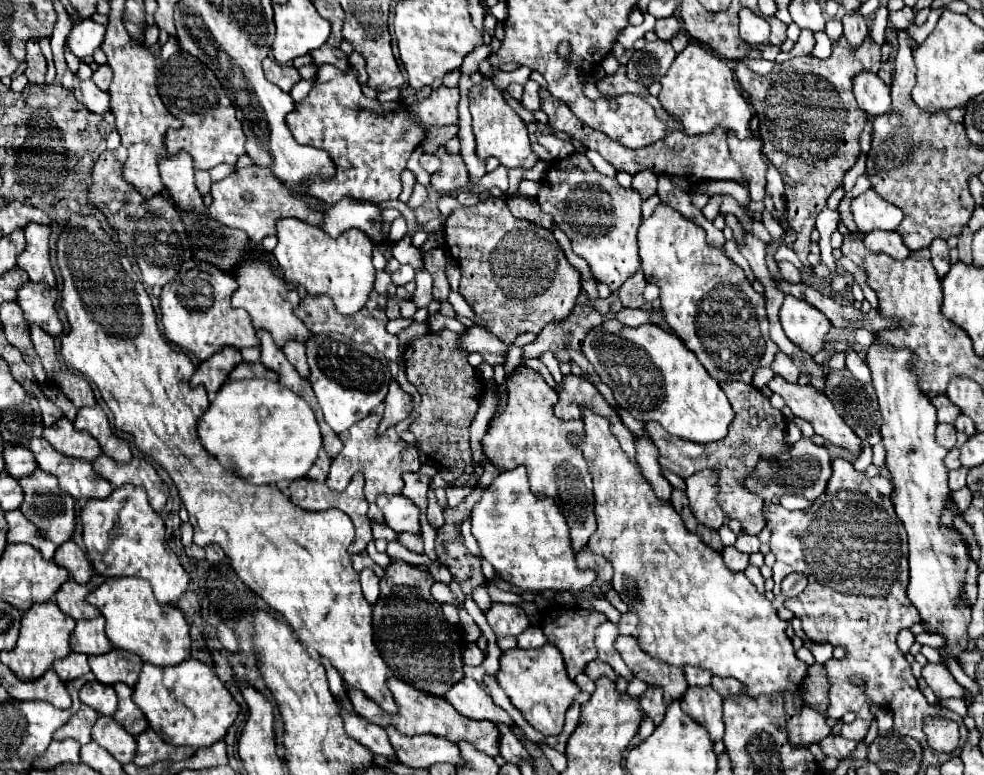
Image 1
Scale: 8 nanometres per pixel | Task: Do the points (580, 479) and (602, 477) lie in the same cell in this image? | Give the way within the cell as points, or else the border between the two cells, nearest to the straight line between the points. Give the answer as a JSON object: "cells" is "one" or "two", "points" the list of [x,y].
{"cells":"two","points":[[579,449],[582,451],[583,457],[587,462],[588,470],[592,475],[592,482],[594,483],[594,512],[597,528],[595,533],[593,533]]}

